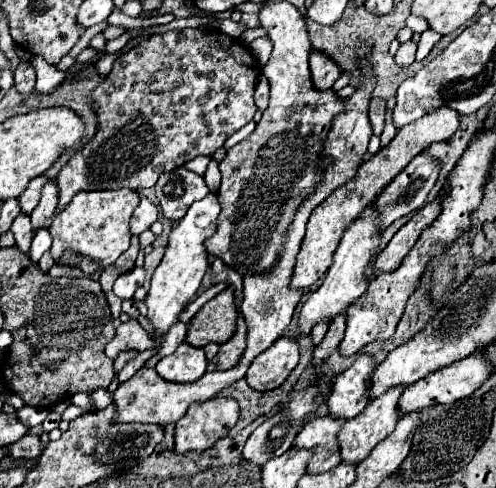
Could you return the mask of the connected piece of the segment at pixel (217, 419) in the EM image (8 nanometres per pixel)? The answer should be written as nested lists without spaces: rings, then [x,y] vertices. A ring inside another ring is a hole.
[[[212,398],[202,404],[192,404],[182,420],[176,422],[174,428],[174,444],[176,452],[184,454],[188,450],[208,450],[218,438],[226,436],[228,430],[238,420],[238,402],[234,398]]]

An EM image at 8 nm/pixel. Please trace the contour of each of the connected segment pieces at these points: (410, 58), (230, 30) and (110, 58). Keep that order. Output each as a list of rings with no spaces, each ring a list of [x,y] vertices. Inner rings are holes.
[[[410,40],[410,42],[406,42],[406,44],[400,44],[394,60],[396,60],[396,64],[400,64],[400,66],[408,66],[408,64],[414,62],[414,54],[416,54],[416,42]]]
[[[224,18],[224,20],[220,22],[220,28],[222,28],[224,34],[234,36],[234,38],[238,38],[238,36],[244,32],[244,26],[242,26],[240,22],[232,22],[230,18]]]
[[[116,52],[116,54],[104,54],[104,56],[100,56],[98,60],[96,60],[96,70],[98,70],[98,74],[100,76],[106,76],[108,72],[110,72],[110,68],[112,68],[112,62],[120,56],[122,52]]]

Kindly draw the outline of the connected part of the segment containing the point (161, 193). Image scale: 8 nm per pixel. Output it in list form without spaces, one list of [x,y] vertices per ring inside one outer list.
[[[184,166],[172,170],[170,174],[162,174],[162,178],[158,178],[154,188],[162,212],[170,220],[182,218],[192,202],[202,200],[210,192],[204,178],[200,174],[186,170]]]

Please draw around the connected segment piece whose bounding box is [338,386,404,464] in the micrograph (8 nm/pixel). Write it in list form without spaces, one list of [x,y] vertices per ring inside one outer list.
[[[394,386],[392,390],[386,390],[386,394],[382,394],[382,396],[378,396],[378,398],[372,398],[372,400],[368,402],[368,406],[366,406],[358,416],[346,420],[346,424],[344,424],[342,430],[338,432],[342,462],[352,462],[352,464],[362,462],[362,460],[370,454],[370,450],[372,450],[382,438],[386,438],[386,436],[394,430],[394,426],[396,426],[396,422],[398,422],[398,418],[400,418],[398,400],[400,400],[402,392],[404,392],[404,386]]]

